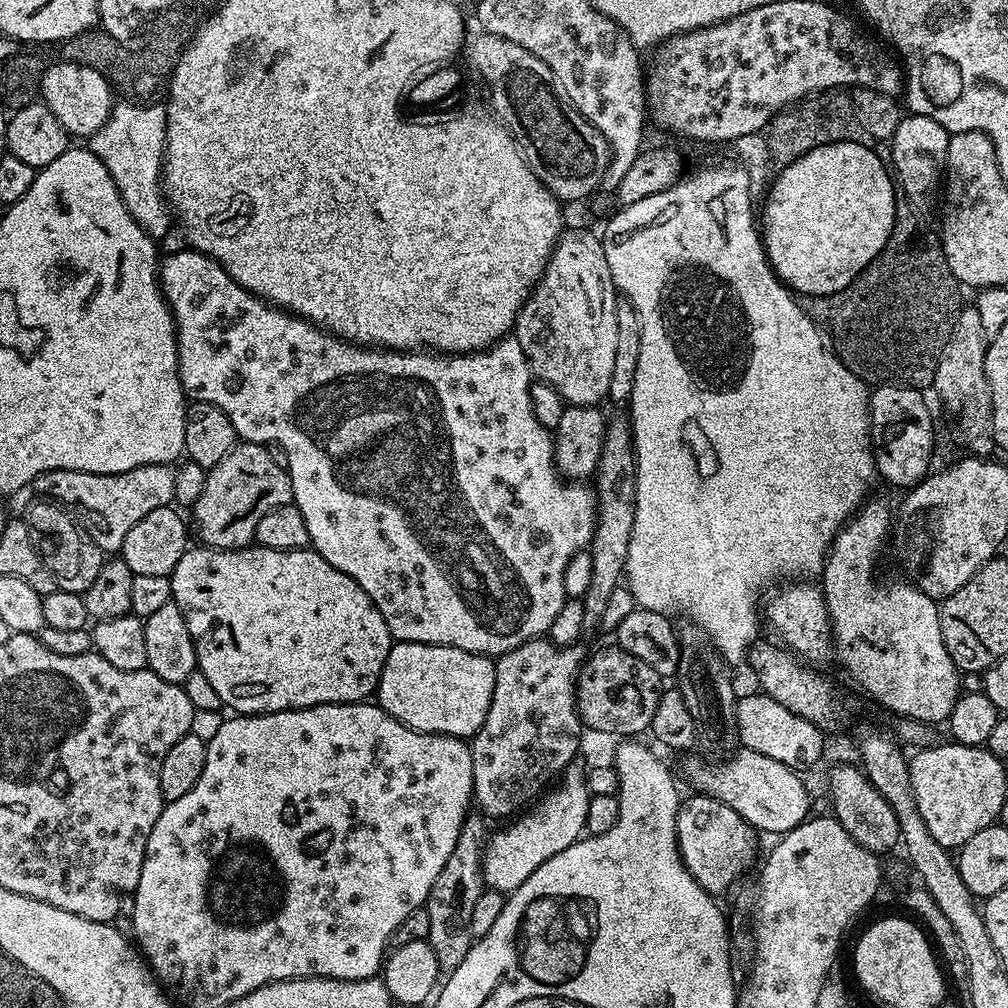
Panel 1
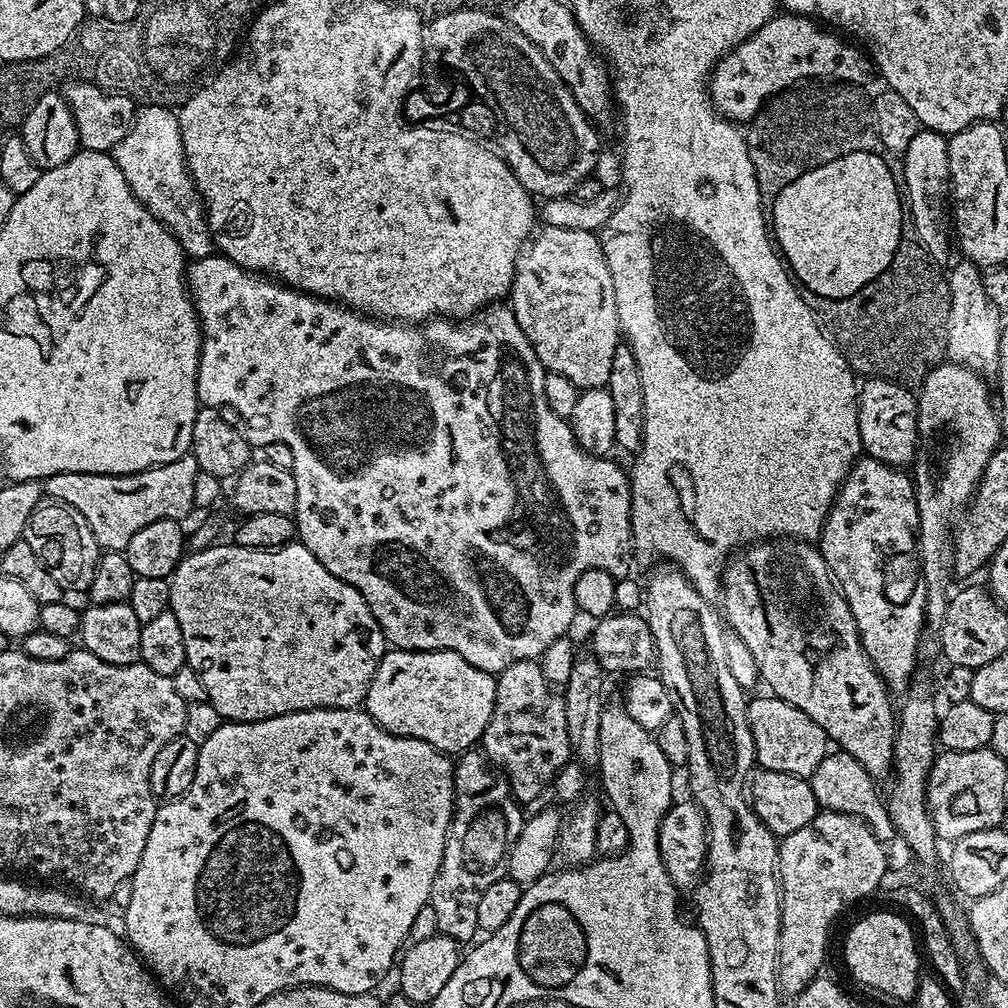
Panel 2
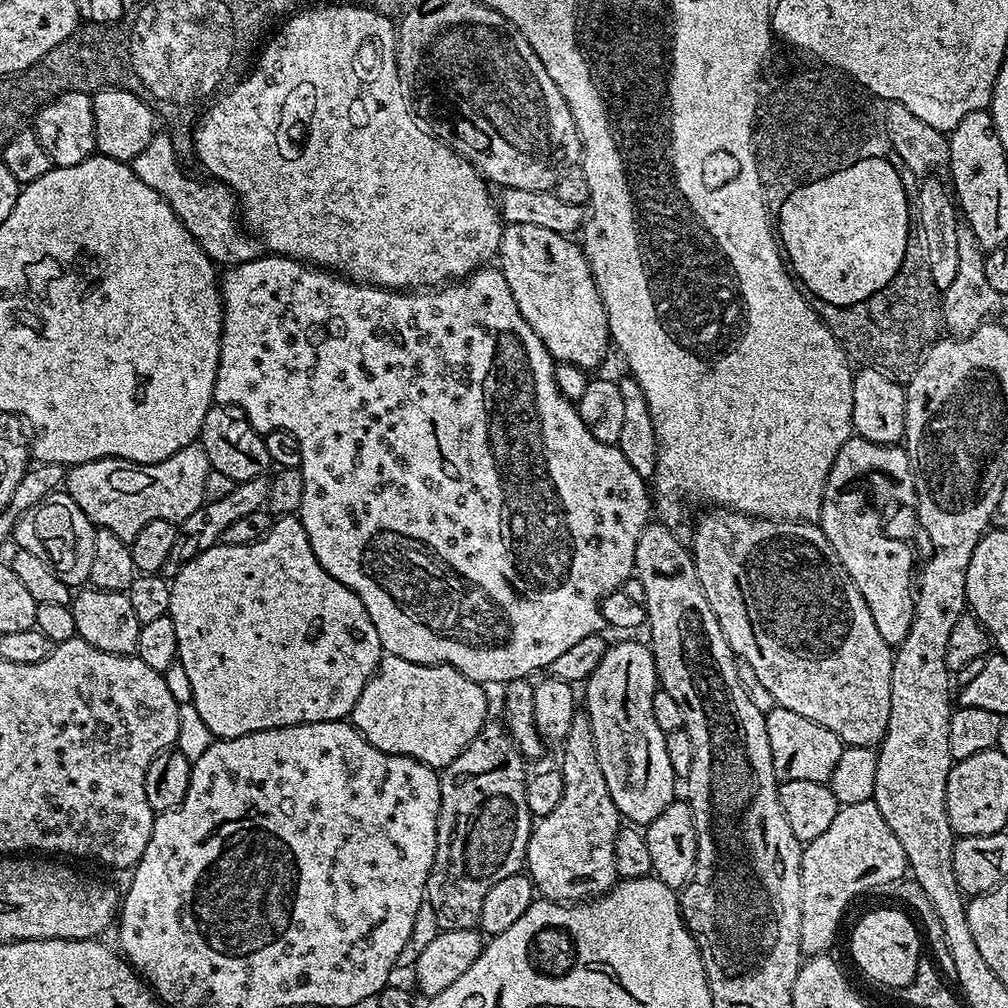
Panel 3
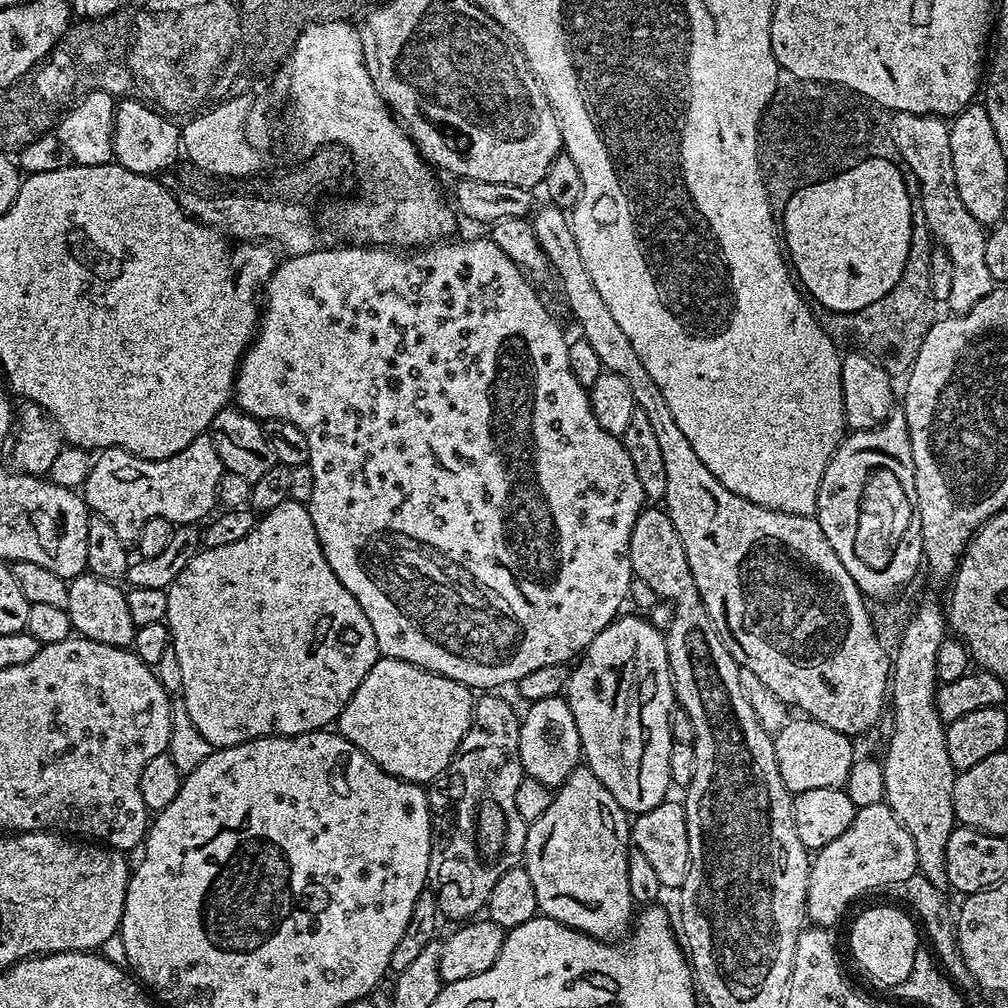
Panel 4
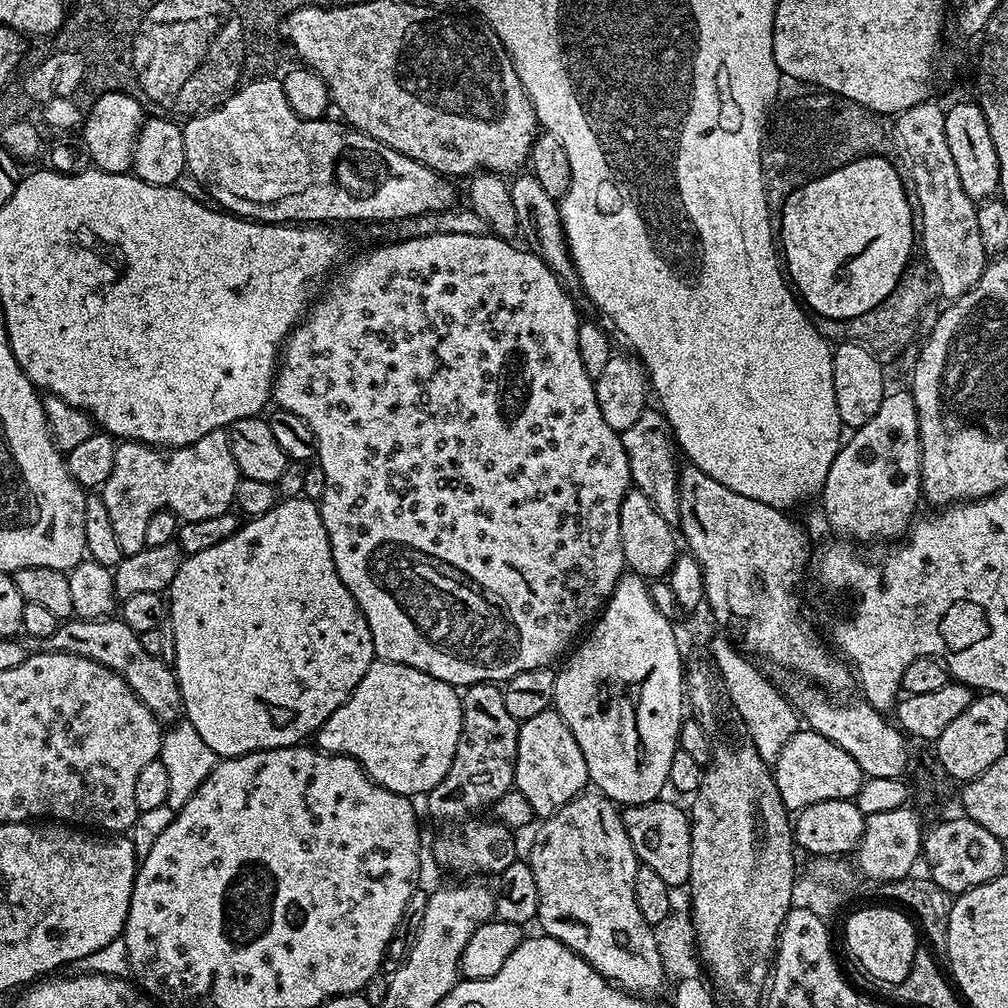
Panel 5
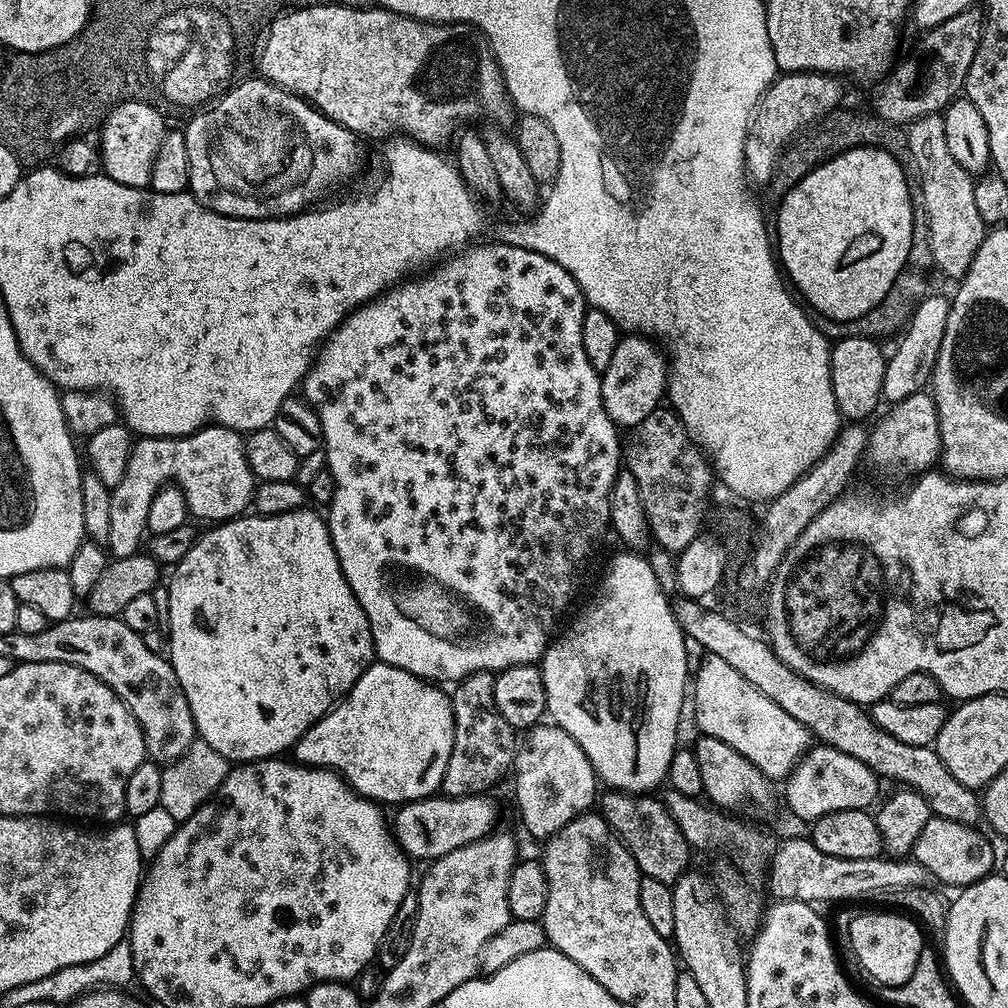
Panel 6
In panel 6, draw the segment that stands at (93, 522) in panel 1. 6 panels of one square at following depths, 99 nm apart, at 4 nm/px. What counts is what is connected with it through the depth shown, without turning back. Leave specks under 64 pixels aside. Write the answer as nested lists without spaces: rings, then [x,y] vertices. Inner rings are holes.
[[[205,426],[189,436],[137,439],[132,446],[126,474],[122,474],[122,482],[112,489],[107,551],[118,559],[141,551],[140,539],[146,536],[150,502],[154,502],[154,494],[158,494],[160,488],[171,484],[182,490],[188,511],[197,521],[223,522],[247,513],[252,503],[254,477],[244,453],[244,441],[245,437],[233,428],[219,426]]]

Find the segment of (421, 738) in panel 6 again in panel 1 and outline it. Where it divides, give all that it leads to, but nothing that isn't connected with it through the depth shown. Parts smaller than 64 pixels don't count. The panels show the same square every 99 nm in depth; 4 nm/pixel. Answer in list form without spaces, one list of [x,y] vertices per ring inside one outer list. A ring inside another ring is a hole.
[[[422,642],[393,643],[390,654],[382,666],[380,684],[374,693],[375,699],[385,712],[415,732],[433,732],[443,736],[472,738],[483,724],[490,710],[494,694],[496,666],[491,656],[479,656],[454,646],[423,644]]]

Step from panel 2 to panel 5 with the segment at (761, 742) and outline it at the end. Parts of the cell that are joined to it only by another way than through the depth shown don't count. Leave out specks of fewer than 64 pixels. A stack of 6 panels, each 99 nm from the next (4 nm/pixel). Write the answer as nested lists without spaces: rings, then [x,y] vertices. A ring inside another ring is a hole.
[[[811,730],[796,731],[790,742],[782,746],[782,754],[778,754],[774,762],[774,775],[778,794],[782,794],[782,802],[792,814],[814,802],[855,800],[866,779],[863,770],[846,750]]]

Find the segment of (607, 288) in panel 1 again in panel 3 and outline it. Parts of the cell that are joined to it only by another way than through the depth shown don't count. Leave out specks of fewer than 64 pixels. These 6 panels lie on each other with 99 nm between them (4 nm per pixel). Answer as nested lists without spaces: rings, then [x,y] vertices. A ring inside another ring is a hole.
[[[508,224],[500,233],[498,267],[510,286],[510,294],[514,294],[514,302],[518,302],[518,310],[522,310],[522,318],[526,318],[526,322],[530,322],[530,330],[542,338],[553,361],[570,362],[579,368],[593,370],[603,362],[604,355],[610,349],[608,315],[596,279],[592,277],[588,255],[574,241],[567,235],[539,226]]]

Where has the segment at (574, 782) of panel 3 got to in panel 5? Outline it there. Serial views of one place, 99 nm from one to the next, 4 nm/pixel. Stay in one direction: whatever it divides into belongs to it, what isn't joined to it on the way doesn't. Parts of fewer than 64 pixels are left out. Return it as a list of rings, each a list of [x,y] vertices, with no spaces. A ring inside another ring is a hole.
[[[585,790],[580,795],[574,797],[570,802],[566,802],[566,806],[562,806],[562,810],[558,810],[554,815],[547,817],[543,821],[544,824],[536,832],[536,837],[532,840],[532,853],[526,856],[526,862],[531,866],[534,874],[534,882],[538,886],[538,924],[541,924],[543,935],[552,936],[558,942],[562,942],[571,950],[588,963],[598,974],[602,974],[604,979],[627,990],[632,994],[644,994],[640,992],[656,992],[666,983],[666,975],[663,968],[663,960],[659,950],[655,944],[655,934],[653,925],[646,922],[646,918],[642,918],[642,910],[638,910],[638,902],[634,894],[634,874],[638,867],[636,851],[630,842],[630,838],[626,834],[626,826],[624,825],[624,817],[621,809],[617,807],[613,801],[609,800],[603,792],[599,790]]]

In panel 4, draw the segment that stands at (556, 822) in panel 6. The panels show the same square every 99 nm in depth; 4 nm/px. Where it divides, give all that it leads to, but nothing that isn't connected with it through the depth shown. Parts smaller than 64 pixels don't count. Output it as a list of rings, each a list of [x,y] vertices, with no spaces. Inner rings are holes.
[[[563,695],[550,698],[538,698],[527,705],[520,721],[520,764],[524,767],[525,777],[537,779],[548,789],[555,790],[582,760],[580,739],[578,738],[578,722],[574,722],[574,714],[570,710],[567,699]]]

